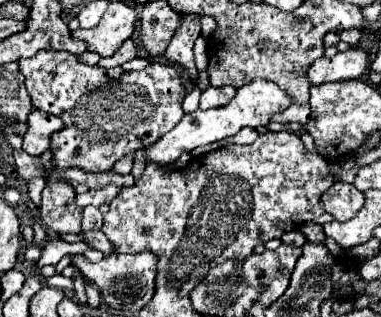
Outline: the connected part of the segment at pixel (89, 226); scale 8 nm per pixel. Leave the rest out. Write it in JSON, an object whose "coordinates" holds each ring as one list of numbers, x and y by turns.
{"coordinates":[[86,206,84,208,82,228,84,230,100,230,102,228,102,212,96,206]]}

